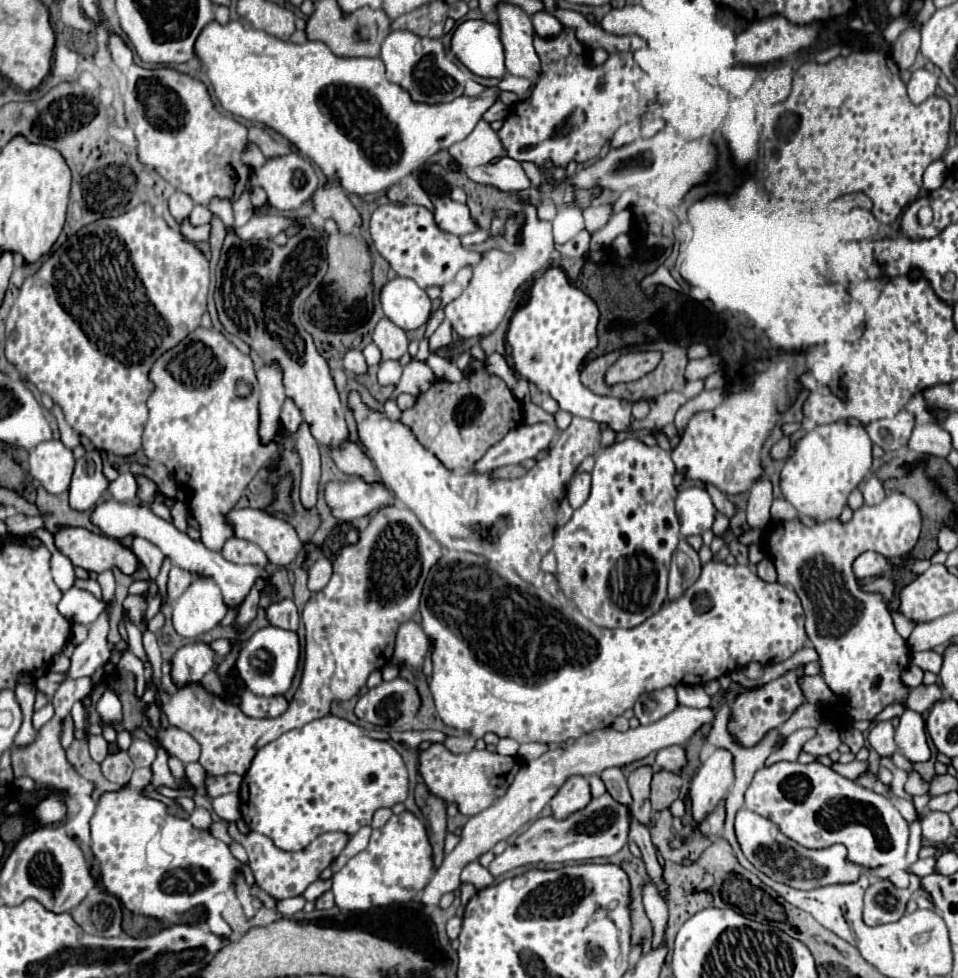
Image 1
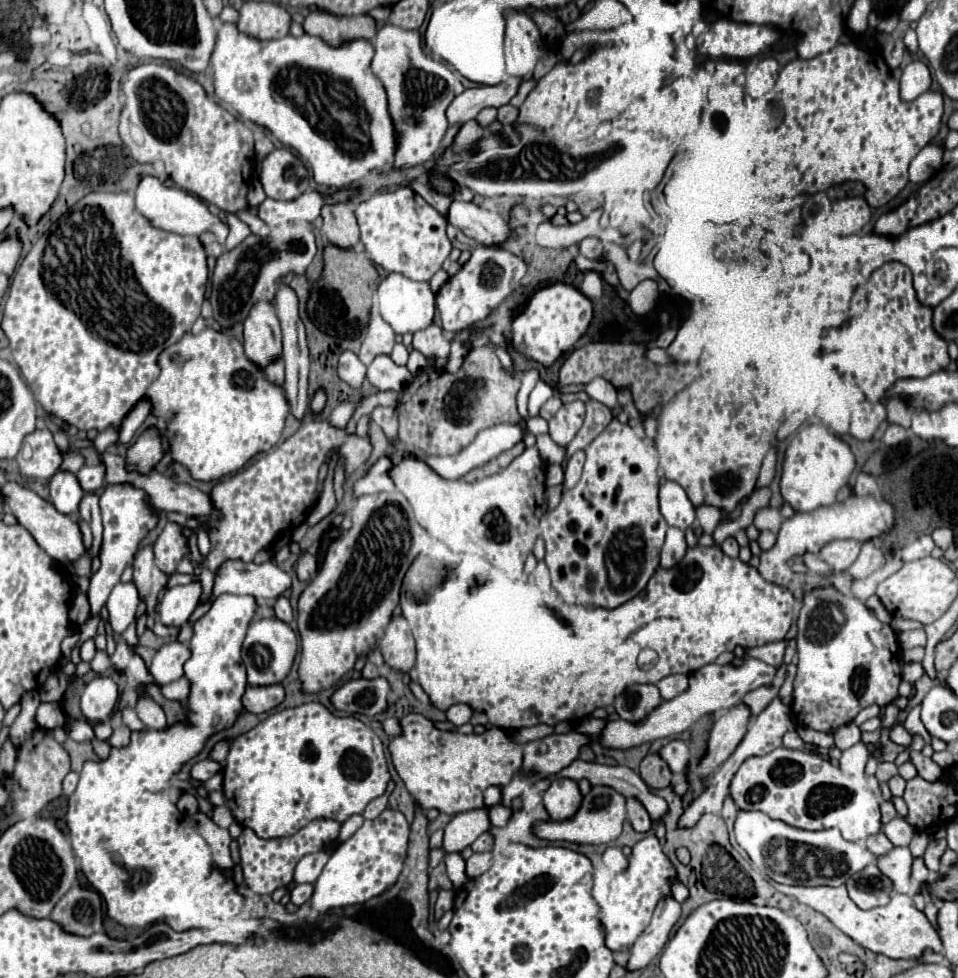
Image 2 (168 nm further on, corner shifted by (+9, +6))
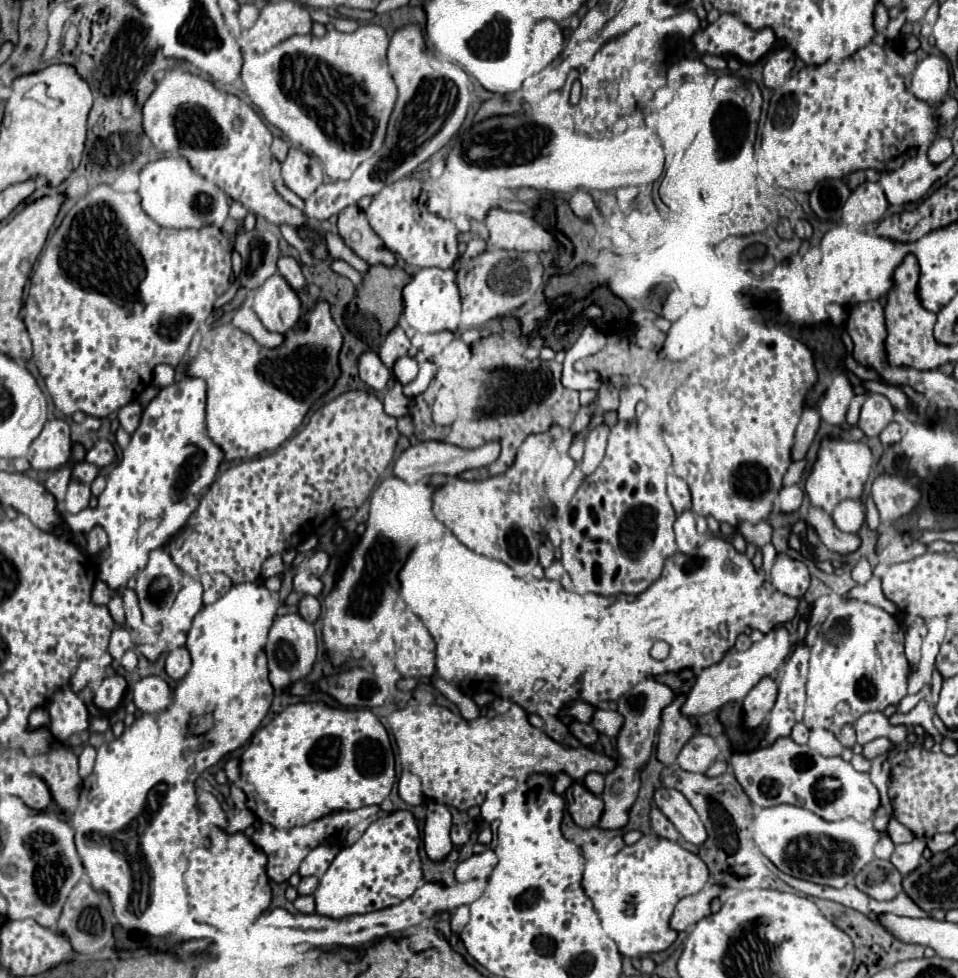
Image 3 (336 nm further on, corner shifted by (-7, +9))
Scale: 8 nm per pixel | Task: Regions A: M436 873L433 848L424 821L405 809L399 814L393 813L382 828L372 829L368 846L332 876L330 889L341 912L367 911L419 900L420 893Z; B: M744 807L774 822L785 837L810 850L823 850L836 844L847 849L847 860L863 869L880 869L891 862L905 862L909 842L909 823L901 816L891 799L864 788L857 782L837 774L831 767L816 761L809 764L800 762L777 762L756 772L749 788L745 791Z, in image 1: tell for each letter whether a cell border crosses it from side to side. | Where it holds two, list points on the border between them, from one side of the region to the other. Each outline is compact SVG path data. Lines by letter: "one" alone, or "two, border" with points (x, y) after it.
A: one
B: one

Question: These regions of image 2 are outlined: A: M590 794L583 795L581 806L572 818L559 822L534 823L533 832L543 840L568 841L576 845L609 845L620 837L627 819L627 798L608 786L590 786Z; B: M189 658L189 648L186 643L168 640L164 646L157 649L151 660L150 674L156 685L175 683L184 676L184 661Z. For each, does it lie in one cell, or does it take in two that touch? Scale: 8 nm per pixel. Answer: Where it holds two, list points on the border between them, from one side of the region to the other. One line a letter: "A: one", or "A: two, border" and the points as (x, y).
A: one
B: one

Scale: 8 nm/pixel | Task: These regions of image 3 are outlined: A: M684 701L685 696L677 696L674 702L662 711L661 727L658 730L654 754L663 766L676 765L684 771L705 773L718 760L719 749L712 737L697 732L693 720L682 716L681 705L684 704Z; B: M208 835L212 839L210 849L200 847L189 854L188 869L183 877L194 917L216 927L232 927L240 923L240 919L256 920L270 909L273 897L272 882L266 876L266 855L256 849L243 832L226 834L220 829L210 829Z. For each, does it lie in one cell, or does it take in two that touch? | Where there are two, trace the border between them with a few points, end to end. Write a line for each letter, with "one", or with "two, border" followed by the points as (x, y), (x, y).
A: two, border (696, 731), (681, 748), (676, 758), (676, 764)
B: one

